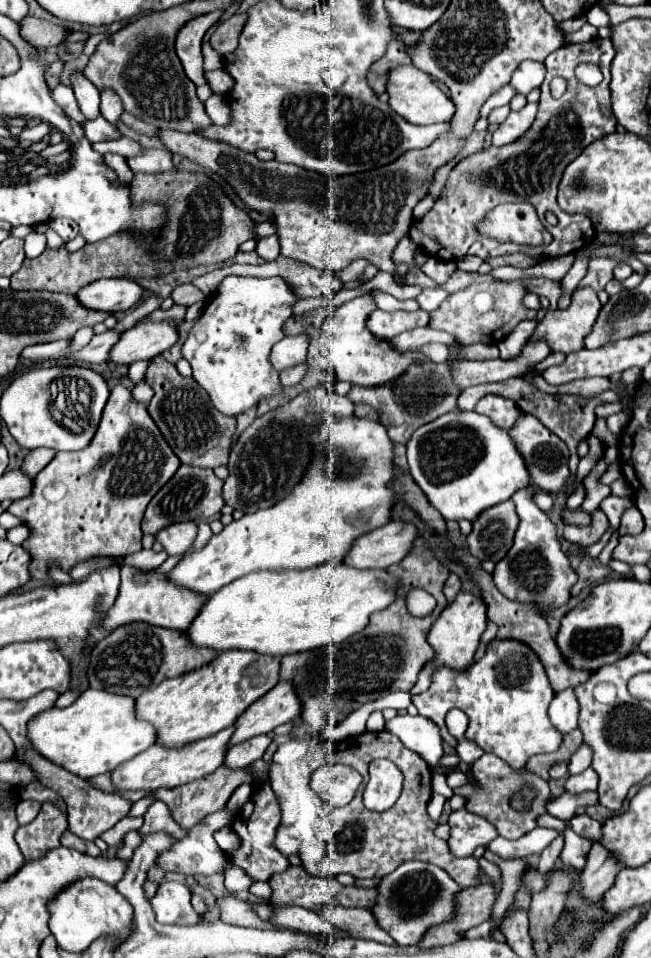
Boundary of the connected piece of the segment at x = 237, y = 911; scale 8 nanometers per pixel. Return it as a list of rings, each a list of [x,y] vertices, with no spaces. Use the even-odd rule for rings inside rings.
[[[229,894],[225,897],[217,898],[216,903],[220,907],[220,919],[225,923],[261,930],[285,930],[262,921],[248,902],[242,901],[234,895]]]

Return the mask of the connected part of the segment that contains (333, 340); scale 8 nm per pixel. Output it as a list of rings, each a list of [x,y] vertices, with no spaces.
[[[367,295],[355,297],[343,303],[332,316],[325,319],[321,326],[319,337],[321,355],[329,359],[339,381],[349,381],[351,385],[361,385],[361,387],[379,387],[403,375],[405,369],[415,361],[409,359],[409,355],[397,355],[385,339],[377,339],[365,329],[365,319],[373,309],[375,303],[371,301],[371,297]]]

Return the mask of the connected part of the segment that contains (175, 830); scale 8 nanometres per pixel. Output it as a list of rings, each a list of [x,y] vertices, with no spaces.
[[[155,801],[155,803],[149,807],[149,811],[147,811],[147,815],[145,815],[145,825],[141,827],[139,833],[141,833],[141,837],[145,837],[145,835],[157,833],[157,831],[163,831],[163,833],[173,835],[175,841],[185,839],[187,833],[189,833],[187,829],[183,829],[183,827],[175,821],[171,809],[169,809],[163,801]]]

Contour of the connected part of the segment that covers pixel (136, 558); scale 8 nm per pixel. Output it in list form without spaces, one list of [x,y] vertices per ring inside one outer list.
[[[143,549],[143,551],[135,553],[135,555],[123,557],[121,563],[125,563],[125,565],[135,565],[135,567],[141,567],[141,569],[155,569],[155,567],[159,567],[167,557],[169,557],[169,555],[167,555],[165,551],[155,553],[155,551],[151,551],[151,549],[149,549],[149,551]]]

